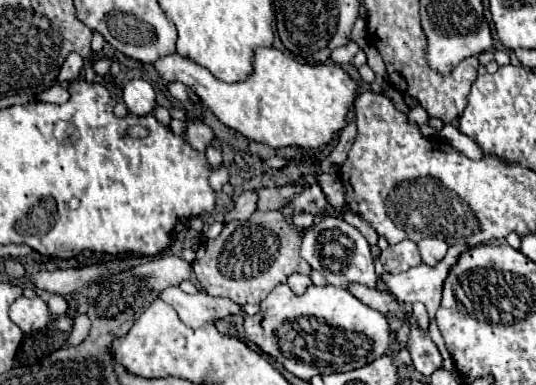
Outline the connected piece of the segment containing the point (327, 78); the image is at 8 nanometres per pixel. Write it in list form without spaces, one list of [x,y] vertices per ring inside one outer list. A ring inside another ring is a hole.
[[[273,47],[255,51],[255,71],[243,83],[221,83],[207,69],[179,57],[177,53],[157,61],[155,69],[165,83],[181,81],[193,87],[199,99],[223,125],[273,149],[289,145],[317,149],[327,145],[341,129],[347,127],[347,113],[351,107],[355,109],[355,99],[359,95],[359,85],[341,65],[333,61],[319,65],[299,63],[291,55]]]

